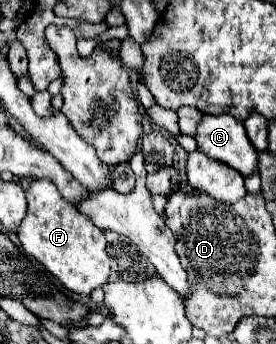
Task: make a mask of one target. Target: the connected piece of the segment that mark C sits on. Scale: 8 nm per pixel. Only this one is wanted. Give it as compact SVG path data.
M204 114L194 138L198 142L198 150L202 150L208 158L226 162L244 176L256 172L258 152L250 146L244 124L230 118L230 114Z

